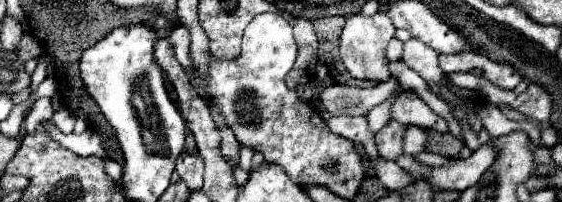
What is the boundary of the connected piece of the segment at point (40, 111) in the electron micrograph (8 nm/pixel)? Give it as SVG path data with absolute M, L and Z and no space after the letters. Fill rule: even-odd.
M41 97L35 101L33 105L33 111L27 115L25 119L25 129L27 133L35 133L35 129L39 127L41 121L45 119L51 119L53 117L53 109L51 109L51 99L49 97Z

